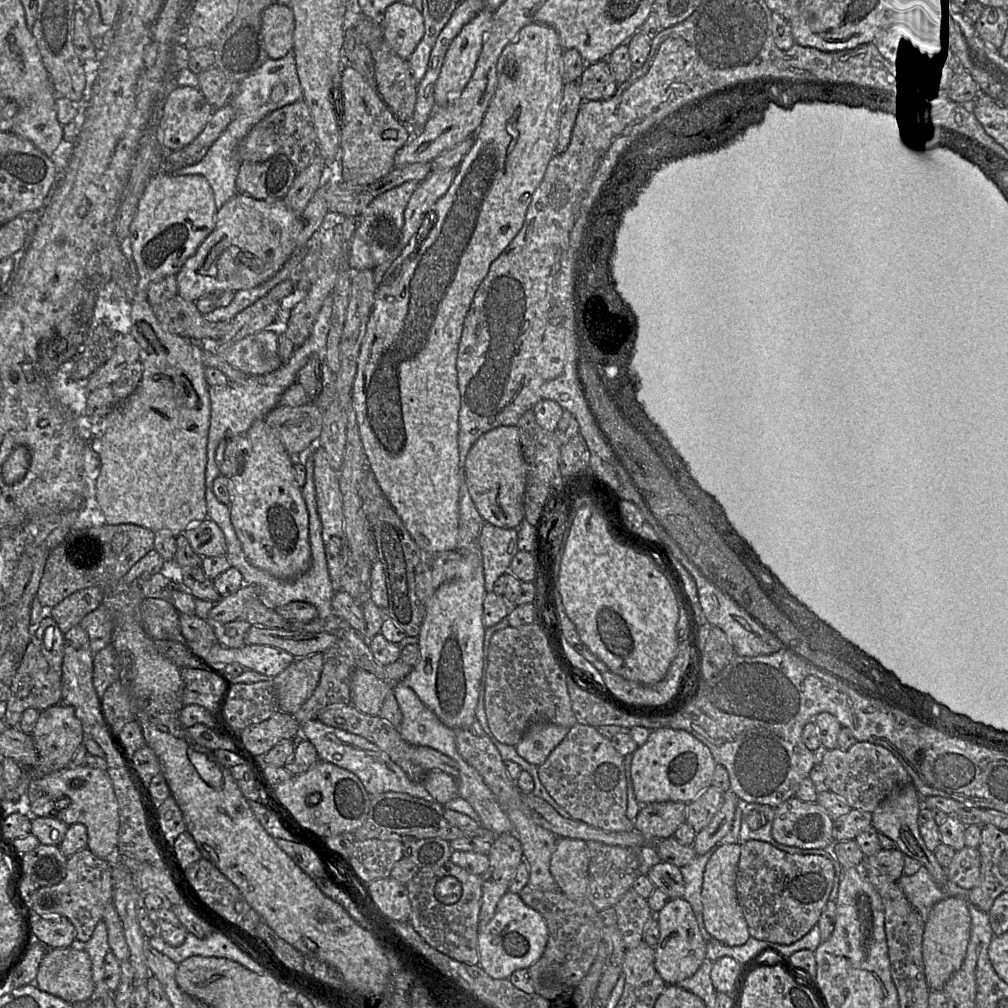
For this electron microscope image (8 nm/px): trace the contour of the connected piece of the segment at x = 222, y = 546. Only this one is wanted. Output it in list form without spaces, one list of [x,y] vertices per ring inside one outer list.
[[[206,518],[202,522],[190,526],[183,534],[192,549],[203,558],[227,554],[224,533],[211,519]]]

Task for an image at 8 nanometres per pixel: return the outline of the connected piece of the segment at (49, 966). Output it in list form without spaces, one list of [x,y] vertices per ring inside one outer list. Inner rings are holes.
[[[81,945],[48,949],[41,961],[34,984],[40,990],[57,996],[70,1004],[88,1003],[95,990],[92,979],[92,964],[88,953]]]

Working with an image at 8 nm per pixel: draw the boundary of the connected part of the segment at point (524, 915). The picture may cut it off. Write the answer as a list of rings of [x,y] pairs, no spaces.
[[[507,892],[492,919],[478,933],[479,966],[492,978],[509,979],[518,969],[528,969],[543,954],[549,931],[542,915],[527,906],[519,893]]]

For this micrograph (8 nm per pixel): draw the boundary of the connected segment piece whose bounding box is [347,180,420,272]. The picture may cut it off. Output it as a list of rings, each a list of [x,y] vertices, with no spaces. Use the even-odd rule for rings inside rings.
[[[411,180],[392,188],[373,199],[356,218],[356,234],[351,239],[347,260],[352,272],[372,269],[386,261],[401,239],[404,224],[404,210],[420,182]]]

